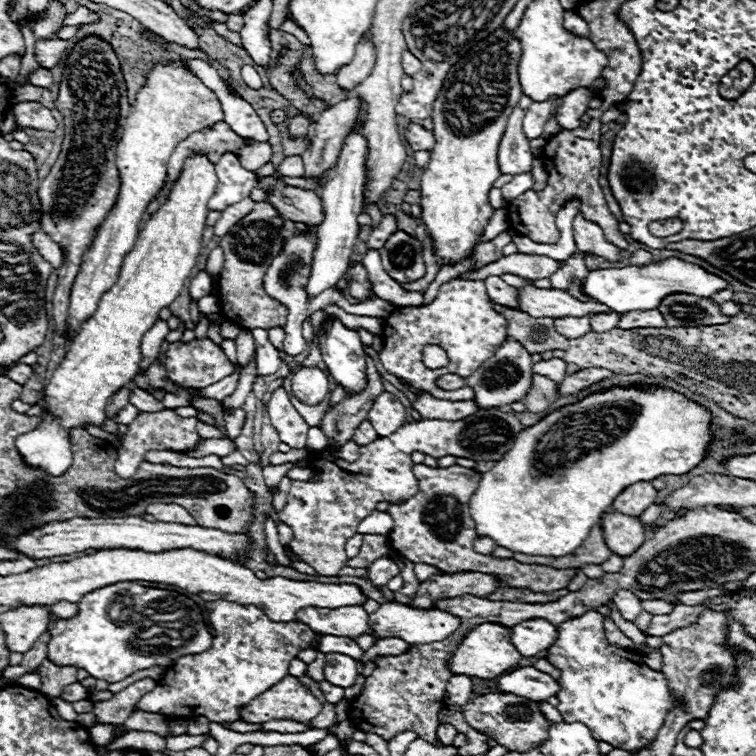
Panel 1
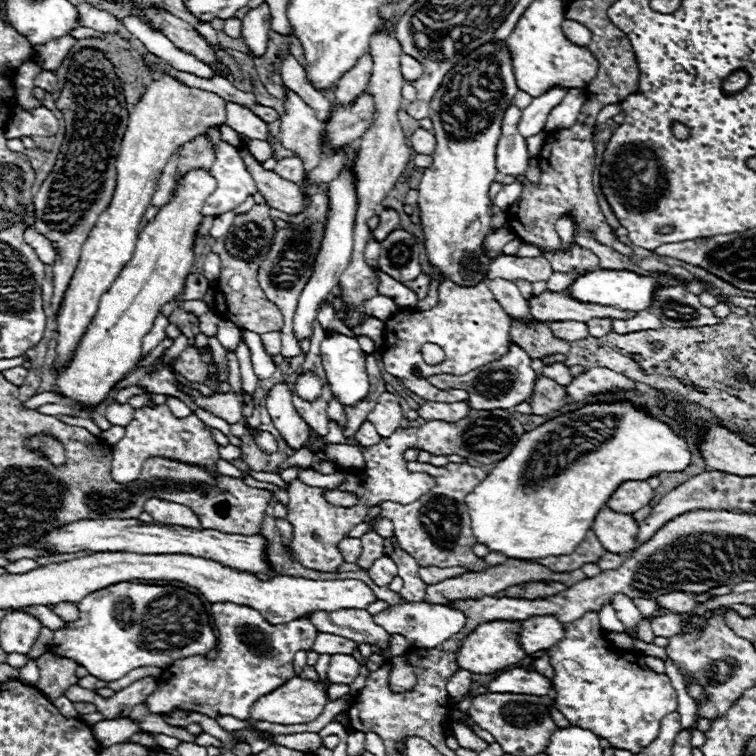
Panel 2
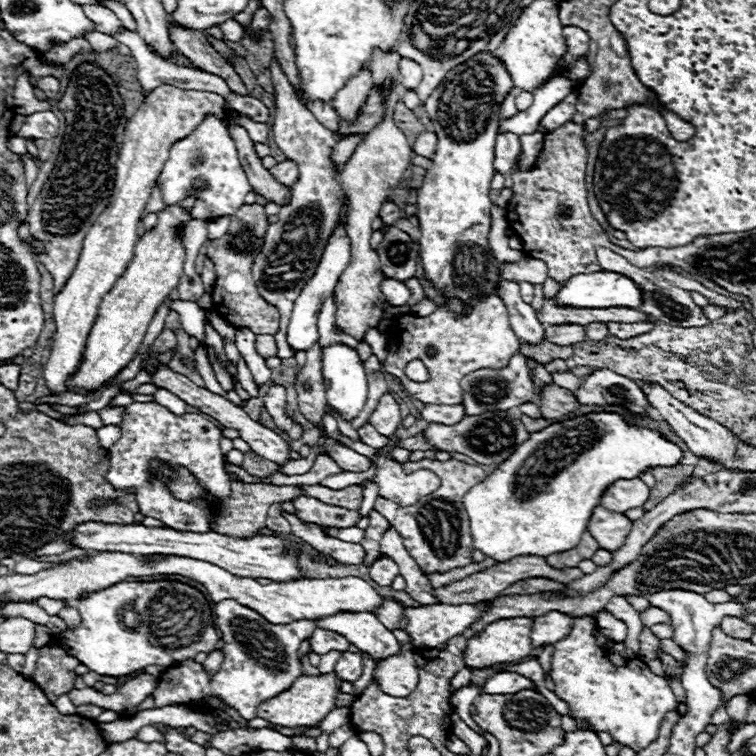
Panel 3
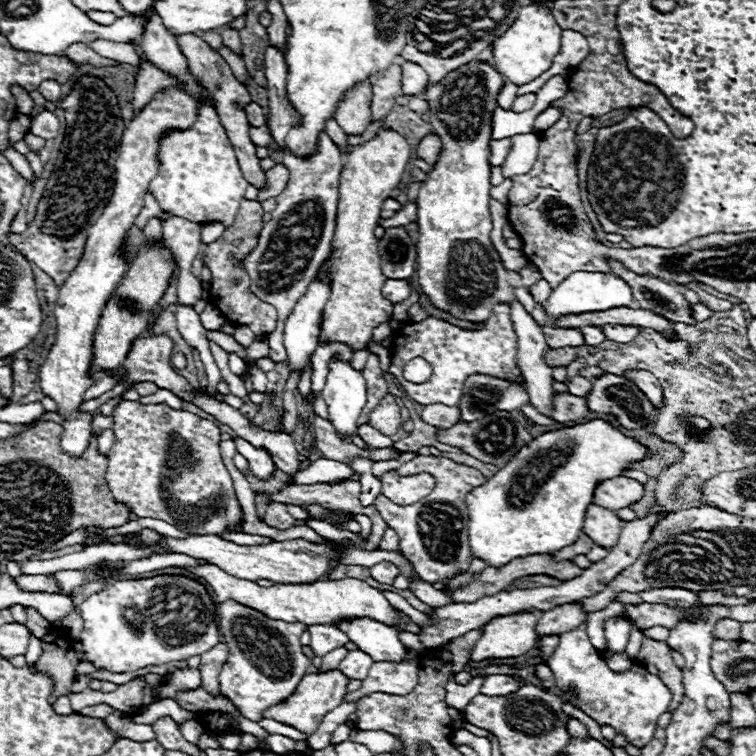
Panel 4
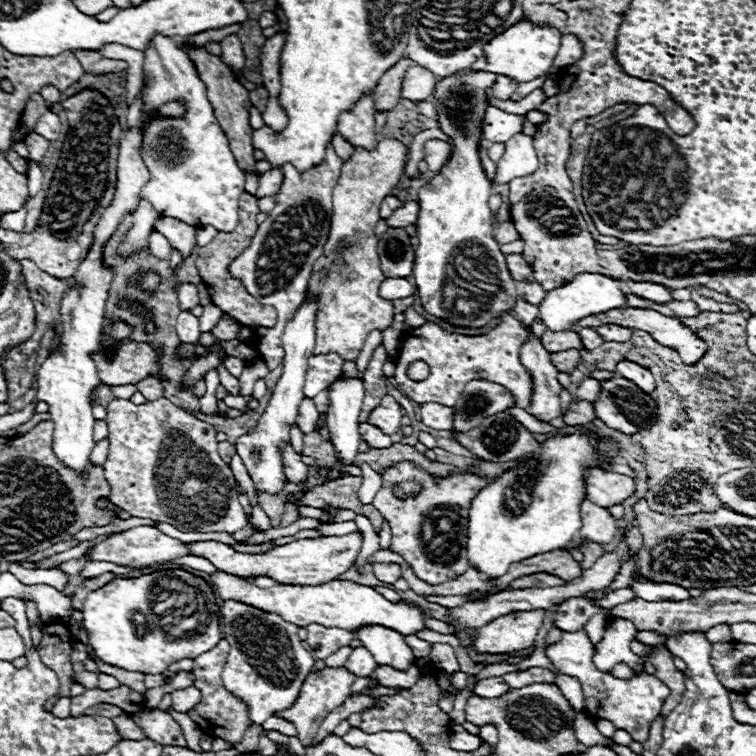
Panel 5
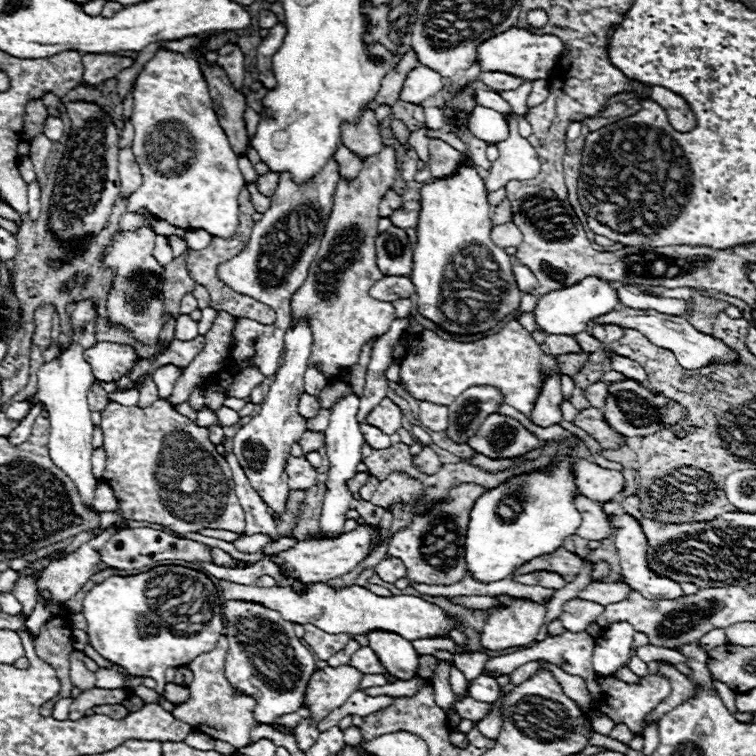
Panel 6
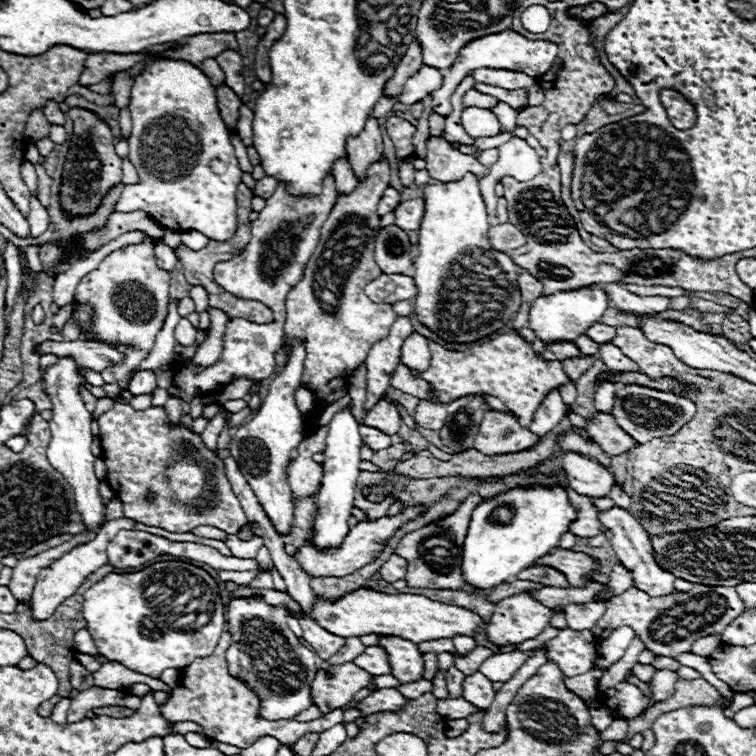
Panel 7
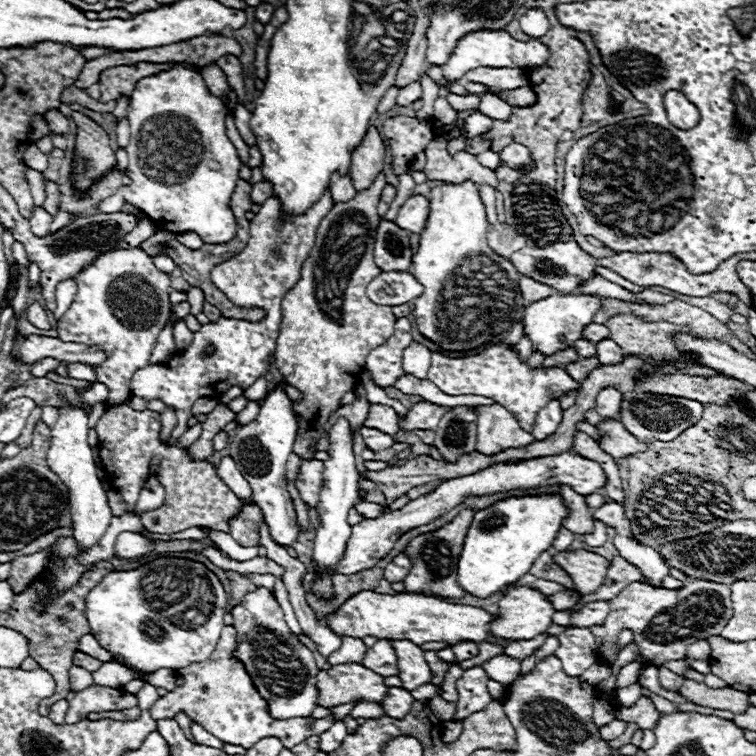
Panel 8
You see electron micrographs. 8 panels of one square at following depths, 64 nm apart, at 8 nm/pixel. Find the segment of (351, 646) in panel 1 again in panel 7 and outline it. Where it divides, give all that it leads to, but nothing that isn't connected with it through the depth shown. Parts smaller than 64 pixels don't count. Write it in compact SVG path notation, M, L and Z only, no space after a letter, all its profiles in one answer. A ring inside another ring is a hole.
M300 618L300 626L302 626L302 630L304 630L304 636L302 636L302 638L314 648L314 652L316 652L322 660L328 660L332 654L336 654L336 652L346 644L346 638L326 632L326 630L324 630L322 626L318 626L314 620L302 620L302 618Z

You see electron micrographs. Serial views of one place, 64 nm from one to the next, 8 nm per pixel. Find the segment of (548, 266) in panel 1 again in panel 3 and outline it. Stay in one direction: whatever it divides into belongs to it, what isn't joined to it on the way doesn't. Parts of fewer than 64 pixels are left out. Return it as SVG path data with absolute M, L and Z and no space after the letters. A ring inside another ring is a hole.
M524 258L524 260L512 262L512 264L498 264L498 270L504 280L542 284L548 278L546 264L536 258Z

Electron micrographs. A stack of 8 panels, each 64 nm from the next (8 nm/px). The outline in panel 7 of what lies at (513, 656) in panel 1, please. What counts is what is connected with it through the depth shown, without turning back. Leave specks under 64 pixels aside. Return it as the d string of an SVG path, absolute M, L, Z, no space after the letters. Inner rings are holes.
M514 594L496 604L490 622L486 624L486 638L494 646L522 644L536 638L550 622L552 610L528 594Z

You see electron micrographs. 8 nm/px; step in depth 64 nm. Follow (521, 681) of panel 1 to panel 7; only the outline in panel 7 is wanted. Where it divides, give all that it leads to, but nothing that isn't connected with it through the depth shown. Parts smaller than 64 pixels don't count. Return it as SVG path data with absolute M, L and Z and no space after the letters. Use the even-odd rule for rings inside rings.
M476 672L472 676L466 676L464 680L464 694L462 694L468 702L476 704L478 708L488 708L496 696L494 688L492 688L492 680L488 680L484 674Z

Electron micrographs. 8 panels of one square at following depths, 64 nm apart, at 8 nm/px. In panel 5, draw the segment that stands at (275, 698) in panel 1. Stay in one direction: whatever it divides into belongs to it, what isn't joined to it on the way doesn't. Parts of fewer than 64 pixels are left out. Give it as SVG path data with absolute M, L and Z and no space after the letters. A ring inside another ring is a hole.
M324 668L324 670L312 672L310 676L306 676L306 682L302 684L294 706L286 708L282 712L276 712L274 716L290 720L296 726L298 738L302 740L302 744L310 746L310 742L312 742L312 738L315 738L322 720L326 718L326 714L350 696L350 686L352 686L354 680L356 680L356 676L350 676L350 672L346 672L346 668Z

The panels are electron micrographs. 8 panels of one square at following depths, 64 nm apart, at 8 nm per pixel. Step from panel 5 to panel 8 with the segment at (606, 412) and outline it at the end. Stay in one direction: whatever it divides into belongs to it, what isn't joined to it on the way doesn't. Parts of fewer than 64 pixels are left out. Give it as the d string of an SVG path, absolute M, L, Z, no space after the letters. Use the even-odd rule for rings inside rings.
M636 390L622 394L620 422L632 436L636 436L644 444L650 444L656 440L662 440L662 442L674 440L674 436L682 434L690 424L700 420L700 416L702 416L702 404L696 400L688 400L680 396L666 396L666 394L636 392Z

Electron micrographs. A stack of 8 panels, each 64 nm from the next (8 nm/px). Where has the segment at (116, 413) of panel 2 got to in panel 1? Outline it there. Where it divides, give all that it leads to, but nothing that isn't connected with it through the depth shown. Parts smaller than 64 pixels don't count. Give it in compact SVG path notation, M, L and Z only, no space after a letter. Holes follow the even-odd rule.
M128 404L126 408L122 408L120 412L118 412L118 416L116 416L116 422L118 424L132 424L134 420L136 420L136 416L140 414L140 410L136 408L136 406L132 406L132 404Z

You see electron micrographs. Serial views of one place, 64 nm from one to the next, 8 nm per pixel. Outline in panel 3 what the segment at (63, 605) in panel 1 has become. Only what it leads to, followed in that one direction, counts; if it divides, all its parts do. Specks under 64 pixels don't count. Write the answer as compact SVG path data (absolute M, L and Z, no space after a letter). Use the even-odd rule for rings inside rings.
M66 606L66 608L62 608L58 616L68 624L68 628L76 628L76 626L80 624L80 614L78 614L78 610L76 610L74 606Z

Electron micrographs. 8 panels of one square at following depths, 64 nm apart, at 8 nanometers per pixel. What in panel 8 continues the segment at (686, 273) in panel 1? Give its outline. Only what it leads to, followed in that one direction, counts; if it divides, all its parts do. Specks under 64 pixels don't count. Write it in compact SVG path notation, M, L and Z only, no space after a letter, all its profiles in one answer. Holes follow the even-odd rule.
M554 294L536 300L524 308L524 332L530 336L532 346L548 356L556 350L572 346L574 340L582 338L584 328L592 324L592 318L600 310L600 306L602 302L596 294Z

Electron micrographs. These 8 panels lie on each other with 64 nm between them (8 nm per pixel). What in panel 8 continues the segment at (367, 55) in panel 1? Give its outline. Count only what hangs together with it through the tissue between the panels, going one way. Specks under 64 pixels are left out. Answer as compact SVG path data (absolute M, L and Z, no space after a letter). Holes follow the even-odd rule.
M370 126L362 142L350 154L350 176L356 190L366 188L384 166L384 142L380 132Z

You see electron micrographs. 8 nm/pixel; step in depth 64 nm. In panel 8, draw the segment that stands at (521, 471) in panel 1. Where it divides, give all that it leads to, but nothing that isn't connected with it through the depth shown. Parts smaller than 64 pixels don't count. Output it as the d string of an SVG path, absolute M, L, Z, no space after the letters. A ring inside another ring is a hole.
M560 494L510 496L484 510L478 510L472 518L472 524L468 528L464 548L458 560L458 584L462 584L462 588L466 592L472 592L474 596L486 598L488 594L498 592L502 586L518 582L530 570L534 560L552 546L566 516L568 516L568 508L564 506L564 498Z

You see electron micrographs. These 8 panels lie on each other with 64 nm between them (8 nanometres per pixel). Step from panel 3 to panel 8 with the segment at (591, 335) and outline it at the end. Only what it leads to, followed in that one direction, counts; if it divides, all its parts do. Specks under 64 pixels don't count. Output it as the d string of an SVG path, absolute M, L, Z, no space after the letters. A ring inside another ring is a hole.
M580 338L574 342L574 348L580 356L596 356L596 344L590 344L590 340Z

